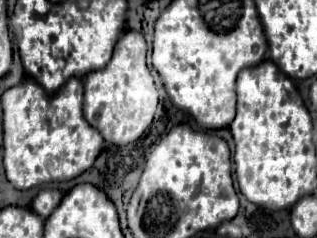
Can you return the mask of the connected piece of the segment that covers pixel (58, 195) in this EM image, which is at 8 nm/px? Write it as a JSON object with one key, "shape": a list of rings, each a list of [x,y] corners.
{"shape":[[[43,189],[39,191],[39,195],[33,199],[31,209],[39,215],[39,217],[49,217],[53,213],[53,209],[61,203],[63,193],[55,191],[55,189]]]}

